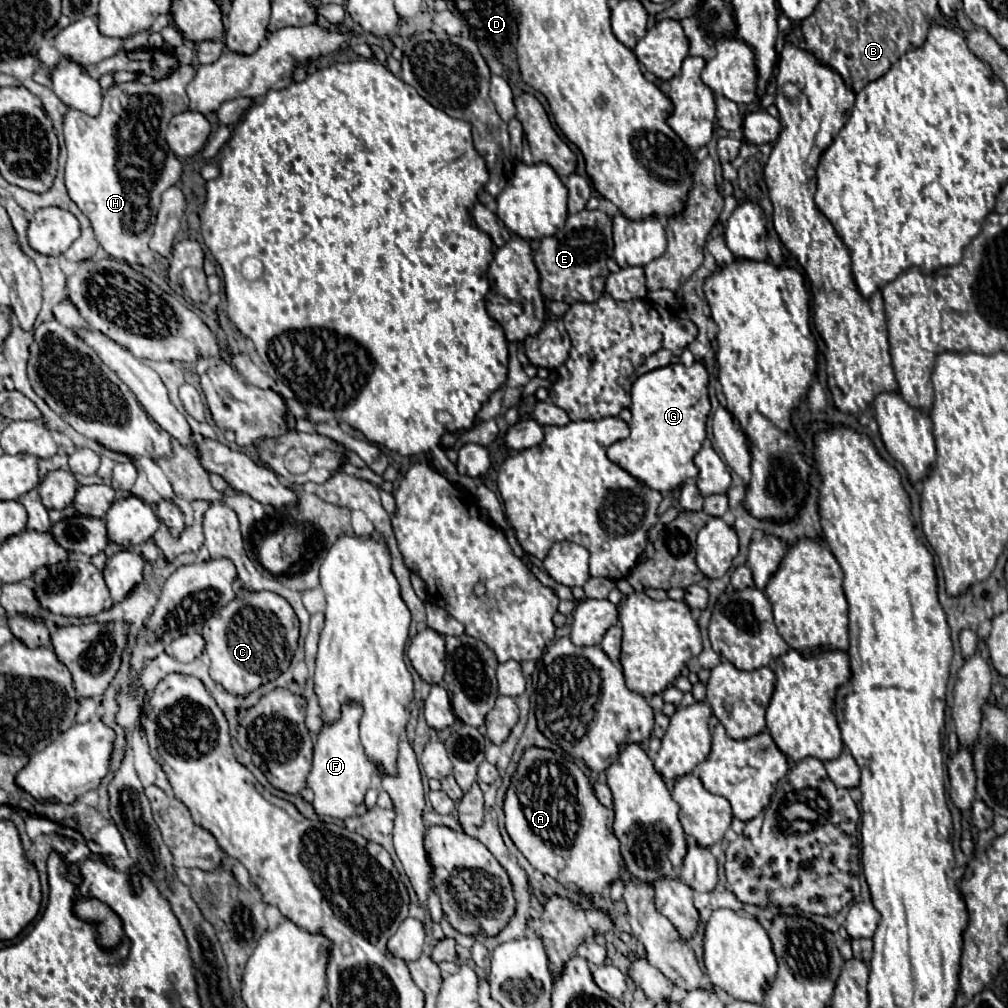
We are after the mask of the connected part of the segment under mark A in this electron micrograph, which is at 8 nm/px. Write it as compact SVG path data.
M531 747L523 753L517 773L511 781L511 787L505 797L505 827L517 849L527 857L527 861L539 869L543 875L553 877L561 885L575 885L579 895L593 897L601 895L605 887L619 879L621 853L619 841L613 835L613 811L605 809L583 771L565 755Z

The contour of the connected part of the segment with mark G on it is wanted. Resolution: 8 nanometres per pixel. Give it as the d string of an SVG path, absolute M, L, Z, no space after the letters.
M695 361L691 367L675 363L641 375L633 383L631 399L631 435L613 443L607 449L607 457L661 493L677 489L687 479L697 477L693 457L699 453L707 437L705 423L711 409L707 395L707 369L703 361Z

